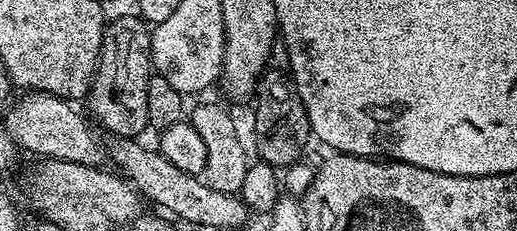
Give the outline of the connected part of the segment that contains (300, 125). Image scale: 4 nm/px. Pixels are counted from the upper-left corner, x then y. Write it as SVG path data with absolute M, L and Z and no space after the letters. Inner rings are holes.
M268 68L259 78L254 97L259 104L255 109L255 149L259 152L258 160L274 167L293 164L302 155L307 140L312 140L313 134L305 103L290 72Z

